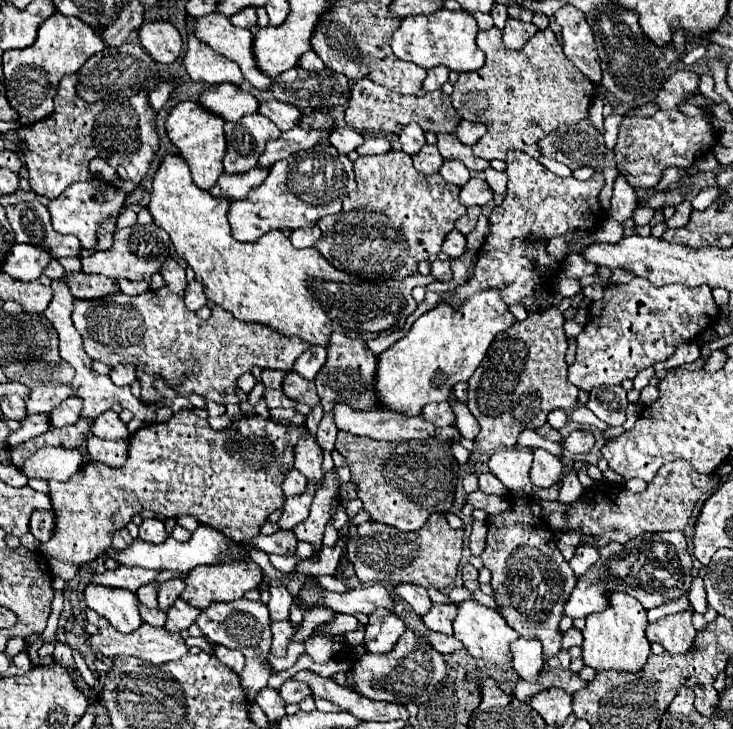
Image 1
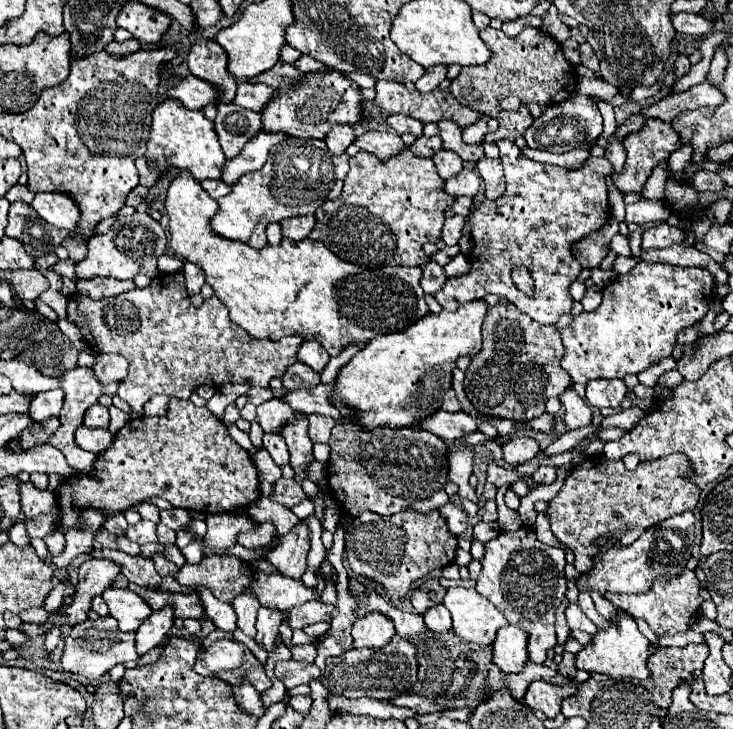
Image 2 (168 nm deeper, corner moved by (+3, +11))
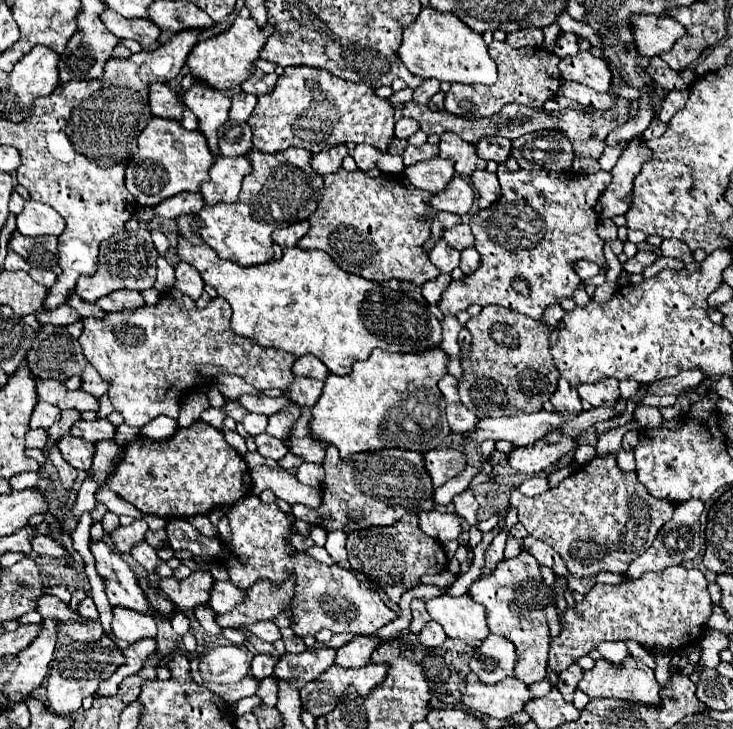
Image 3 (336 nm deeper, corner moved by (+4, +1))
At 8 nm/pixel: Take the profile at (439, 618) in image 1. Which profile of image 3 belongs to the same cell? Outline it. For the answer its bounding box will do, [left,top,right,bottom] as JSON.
[419,620,447,648]

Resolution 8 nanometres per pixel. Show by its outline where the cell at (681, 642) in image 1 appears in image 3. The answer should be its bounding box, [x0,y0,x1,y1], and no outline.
[549,566,711,674]

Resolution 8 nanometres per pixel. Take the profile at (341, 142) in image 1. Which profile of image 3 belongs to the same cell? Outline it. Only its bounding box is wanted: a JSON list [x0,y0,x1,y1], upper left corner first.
[311,144,349,176]

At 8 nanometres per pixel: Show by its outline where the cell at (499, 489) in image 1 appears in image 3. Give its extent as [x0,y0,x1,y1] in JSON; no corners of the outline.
[453,489,479,527]

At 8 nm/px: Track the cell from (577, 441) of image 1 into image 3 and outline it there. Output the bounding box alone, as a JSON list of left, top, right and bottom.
[551,378,583,418]

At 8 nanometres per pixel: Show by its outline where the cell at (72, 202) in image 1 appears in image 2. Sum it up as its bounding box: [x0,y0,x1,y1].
[30,192,80,230]

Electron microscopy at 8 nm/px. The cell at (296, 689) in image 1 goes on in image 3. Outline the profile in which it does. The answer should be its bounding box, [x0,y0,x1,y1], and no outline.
[275,650,335,690]

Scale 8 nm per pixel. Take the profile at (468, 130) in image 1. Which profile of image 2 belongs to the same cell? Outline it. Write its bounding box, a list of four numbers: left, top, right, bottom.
[464,116,498,144]

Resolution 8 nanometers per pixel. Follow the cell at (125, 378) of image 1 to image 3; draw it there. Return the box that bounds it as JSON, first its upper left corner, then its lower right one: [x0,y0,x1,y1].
[81,364,111,398]

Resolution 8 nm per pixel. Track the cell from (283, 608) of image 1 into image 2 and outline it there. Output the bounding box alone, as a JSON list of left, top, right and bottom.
[256,608,282,652]

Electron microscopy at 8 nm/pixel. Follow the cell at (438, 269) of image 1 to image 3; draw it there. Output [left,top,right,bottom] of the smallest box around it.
[429,240,459,274]

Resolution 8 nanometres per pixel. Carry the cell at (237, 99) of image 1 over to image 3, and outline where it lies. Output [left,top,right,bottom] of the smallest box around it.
[151,84,185,120]

